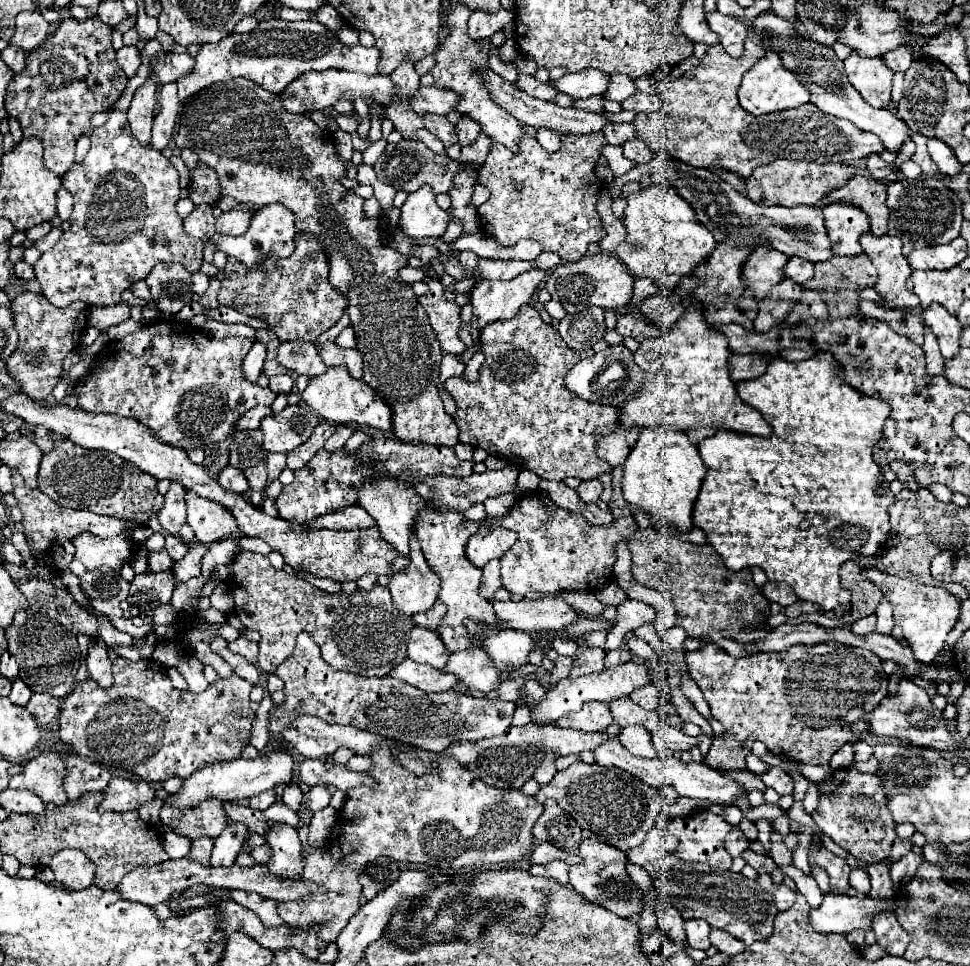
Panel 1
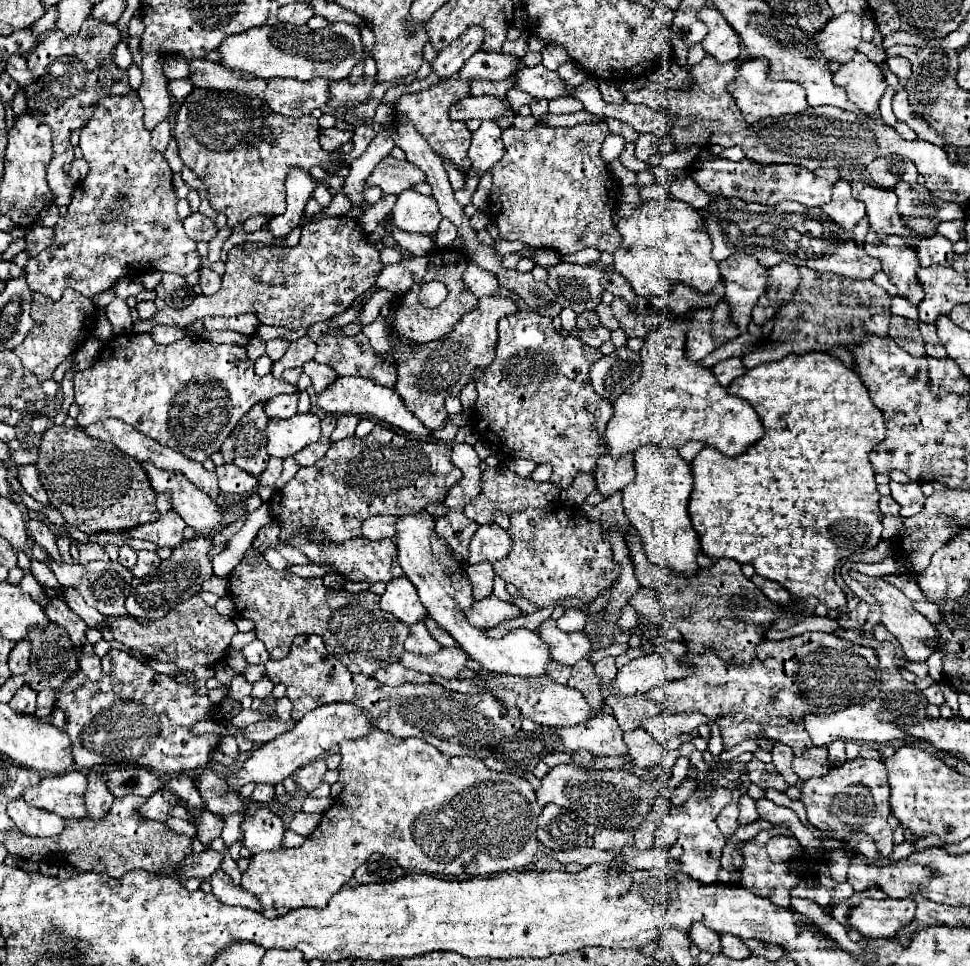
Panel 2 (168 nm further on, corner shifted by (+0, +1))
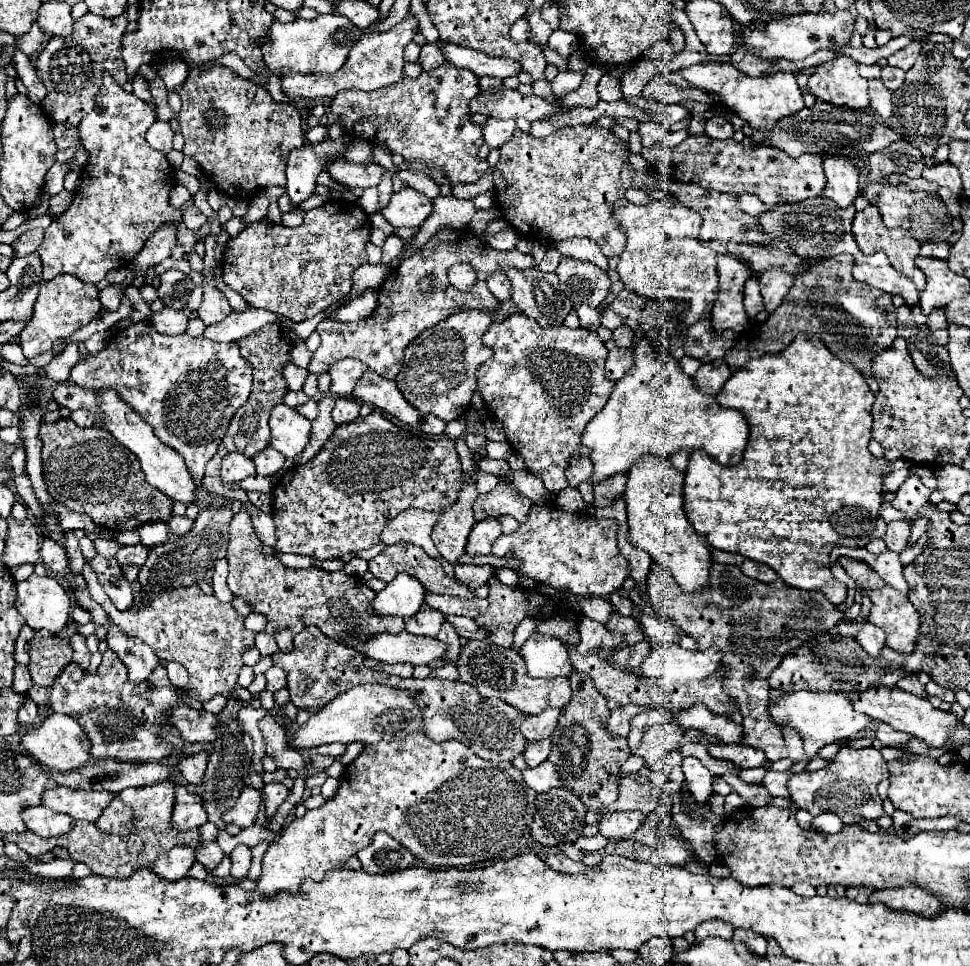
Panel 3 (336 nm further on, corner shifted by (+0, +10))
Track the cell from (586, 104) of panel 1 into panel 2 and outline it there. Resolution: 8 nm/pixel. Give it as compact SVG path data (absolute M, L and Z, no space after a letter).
M557 97L549 101L549 113L577 113L581 111L583 105L575 97Z

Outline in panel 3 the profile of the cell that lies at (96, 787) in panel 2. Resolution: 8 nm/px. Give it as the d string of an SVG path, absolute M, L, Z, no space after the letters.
M113 798L105 810L101 812L99 820L95 822L99 828L105 832L115 832L115 834L127 834L131 832L133 818L131 818L131 808L127 808L119 798Z

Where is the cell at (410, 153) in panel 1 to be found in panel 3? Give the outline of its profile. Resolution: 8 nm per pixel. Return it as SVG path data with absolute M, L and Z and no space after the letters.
M333 162L327 172L333 176L333 180L343 182L351 188L369 188L377 186L381 178L391 172L381 164L351 164L351 162Z

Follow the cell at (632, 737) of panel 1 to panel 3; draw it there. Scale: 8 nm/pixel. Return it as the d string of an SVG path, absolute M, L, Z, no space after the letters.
M659 724L647 728L639 748L633 752L635 756L641 756L645 760L645 766L651 768L659 758L667 756L673 750L679 750L679 738L683 736L683 730L677 724Z

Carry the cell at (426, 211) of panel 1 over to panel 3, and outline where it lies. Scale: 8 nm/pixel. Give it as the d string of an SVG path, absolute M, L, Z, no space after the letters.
M403 186L391 196L391 202L383 208L383 218L395 228L421 226L433 212L433 200L415 188Z

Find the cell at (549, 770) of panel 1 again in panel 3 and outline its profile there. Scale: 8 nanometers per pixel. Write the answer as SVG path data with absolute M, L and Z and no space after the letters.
M545 738L545 740L539 740L539 742L533 742L525 748L523 756L527 760L529 766L539 766L543 760L547 760L551 754L551 740Z

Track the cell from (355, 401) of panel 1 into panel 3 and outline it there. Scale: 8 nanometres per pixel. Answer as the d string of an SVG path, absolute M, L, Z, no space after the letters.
M367 368L363 372L363 376L357 380L357 386L355 386L351 398L357 402L373 404L373 406L389 412L397 420L401 420L413 428L419 428L425 434L439 436L445 430L443 420L439 420L433 414L423 414L417 408L413 408L403 398L403 394L399 392L399 388L393 380L387 380L379 374L375 374L375 370L371 370L371 368Z

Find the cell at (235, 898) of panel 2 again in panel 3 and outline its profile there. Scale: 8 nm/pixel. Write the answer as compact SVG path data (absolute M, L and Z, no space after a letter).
M205 822L203 828L199 828L199 834L201 834L201 844L197 846L197 862L205 866L207 872L213 872L221 860L223 860L223 850L217 846L215 842L215 836L217 836L217 826L211 824L211 822Z

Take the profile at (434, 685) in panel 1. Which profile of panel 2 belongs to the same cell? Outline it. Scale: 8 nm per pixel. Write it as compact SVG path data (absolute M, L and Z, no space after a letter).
M393 663L393 665L385 667L385 669L379 669L373 677L383 685L395 685L395 687L405 685L405 683L429 683L431 681L429 675L407 669L401 663Z

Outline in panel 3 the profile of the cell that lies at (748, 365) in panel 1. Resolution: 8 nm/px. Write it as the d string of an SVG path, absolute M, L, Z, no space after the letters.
M713 360L713 362L707 362L703 364L697 372L695 372L695 382L705 388L705 392L713 392L717 394L721 390L721 386L729 380L731 376L731 370L729 370L729 364L725 360Z

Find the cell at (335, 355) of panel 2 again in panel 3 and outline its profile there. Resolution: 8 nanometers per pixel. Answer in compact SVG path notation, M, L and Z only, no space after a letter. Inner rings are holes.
M443 228L431 240L415 252L409 260L403 260L383 282L379 288L379 300L373 316L361 322L337 322L337 320L323 320L317 324L317 334L321 336L321 346L311 358L311 364L307 370L313 374L327 372L329 364L339 362L343 358L355 358L365 362L371 370L381 374L387 380L393 380L403 364L403 350L405 346L417 338L425 328L435 326L437 322L445 320L447 316L461 312L463 308L479 308L479 310L497 310L499 300L489 294L487 288L477 288L477 282L471 290L461 292L451 286L447 278L447 270L457 264L457 262L467 262L475 268L475 274L479 282L485 280L495 270L503 268L533 268L533 256L525 256L519 250L509 250L509 252L499 252L493 250L489 244L483 240L475 240L471 232L467 230L449 230ZM425 276L433 276L433 292L429 296L419 294L419 280Z

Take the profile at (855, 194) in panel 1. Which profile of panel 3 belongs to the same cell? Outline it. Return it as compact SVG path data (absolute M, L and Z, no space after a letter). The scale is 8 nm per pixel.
M871 182L861 190L861 196L865 196L869 200L869 204L879 208L887 228L897 228L897 226L907 228L911 232L911 236L917 238L919 242L947 240L953 234L951 216L937 192L911 192L905 184L891 186L885 182Z

